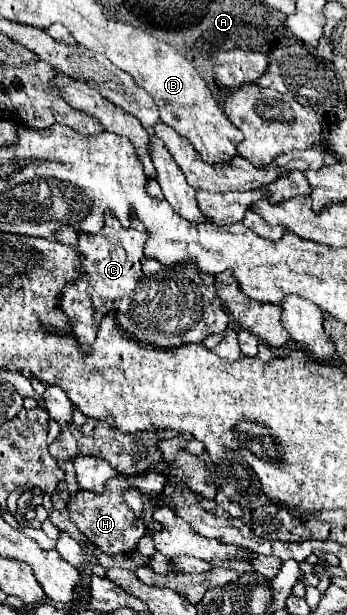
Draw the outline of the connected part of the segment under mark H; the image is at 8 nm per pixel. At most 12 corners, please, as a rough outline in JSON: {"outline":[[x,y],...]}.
{"outline":[[114,477],[102,495],[78,491],[72,523],[104,553],[134,553],[144,523],[122,499],[152,499],[166,477]]}

